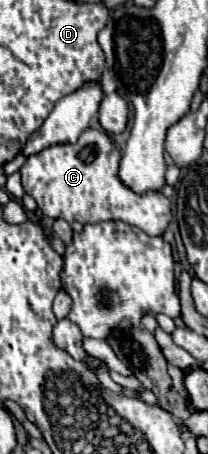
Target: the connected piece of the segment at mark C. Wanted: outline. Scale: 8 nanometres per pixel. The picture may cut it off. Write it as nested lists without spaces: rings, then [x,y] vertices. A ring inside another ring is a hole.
[[[85,130],[75,144],[63,144],[63,146],[51,146],[43,150],[41,154],[29,156],[27,162],[21,168],[21,178],[23,178],[23,190],[35,198],[37,206],[41,212],[49,218],[63,218],[67,222],[81,222],[81,224],[91,224],[91,222],[101,222],[101,220],[123,220],[127,224],[133,224],[147,232],[149,236],[161,236],[163,230],[167,228],[171,220],[171,204],[161,192],[149,192],[149,194],[135,194],[117,176],[117,166],[121,160],[121,152],[117,144],[103,132],[103,130]]]

